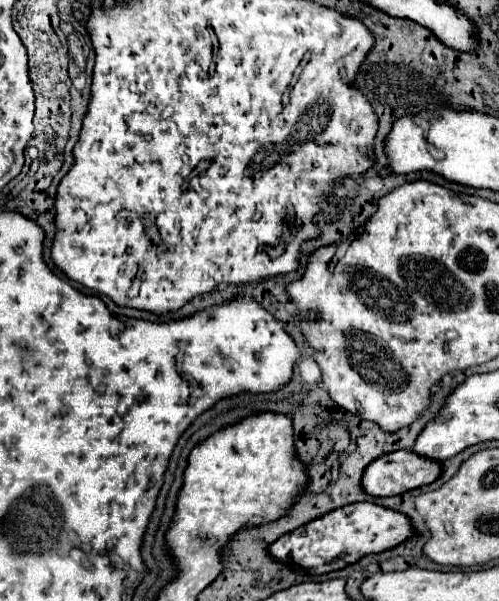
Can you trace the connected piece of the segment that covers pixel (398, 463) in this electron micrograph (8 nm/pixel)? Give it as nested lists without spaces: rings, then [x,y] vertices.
[[[401,449],[401,451],[393,451],[393,453],[385,453],[385,455],[377,457],[365,469],[363,489],[369,495],[375,495],[375,497],[391,497],[391,495],[401,495],[405,491],[411,491],[411,489],[429,485],[439,475],[441,475],[441,463],[439,461],[431,461],[431,459],[425,459],[423,455],[417,455],[415,451]]]

